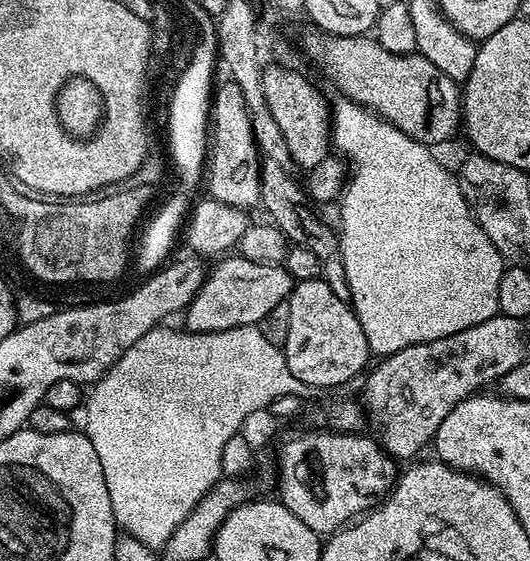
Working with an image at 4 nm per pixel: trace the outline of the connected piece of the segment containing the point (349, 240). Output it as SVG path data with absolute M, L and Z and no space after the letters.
M341 97L340 102L333 101L330 106L332 120L331 145L335 153L343 157L350 167L343 191L338 199L340 205L340 226L338 233L342 250L342 260L345 261L346 280L352 298L350 305L356 311L358 320L362 324L362 332L366 332L369 351L376 356L387 356L398 352L402 348L410 348L414 344L422 344L430 340L438 340L442 336L450 336L454 332L462 332L462 328L470 328L474 324L482 324L482 320L490 320L500 314L498 308L498 280L502 280L502 272L506 268L506 259L500 255L498 248L494 248L492 241L486 236L486 232L476 221L476 217L469 206L466 196L455 173L447 170L433 151L423 146L416 138L406 136L394 124L390 124L385 118L379 118L372 110L368 110L349 98Z

